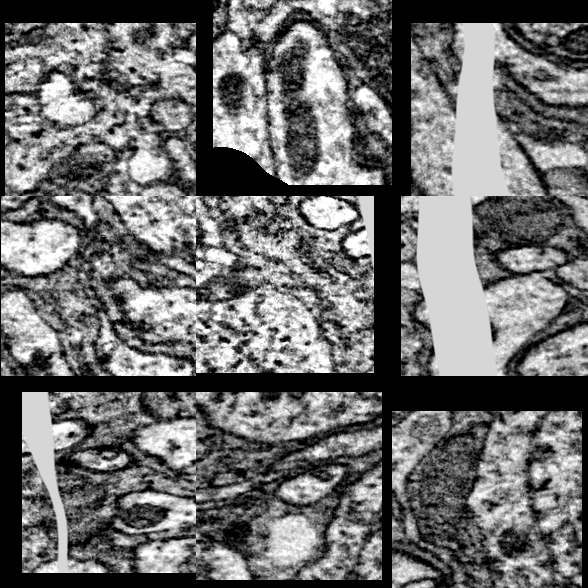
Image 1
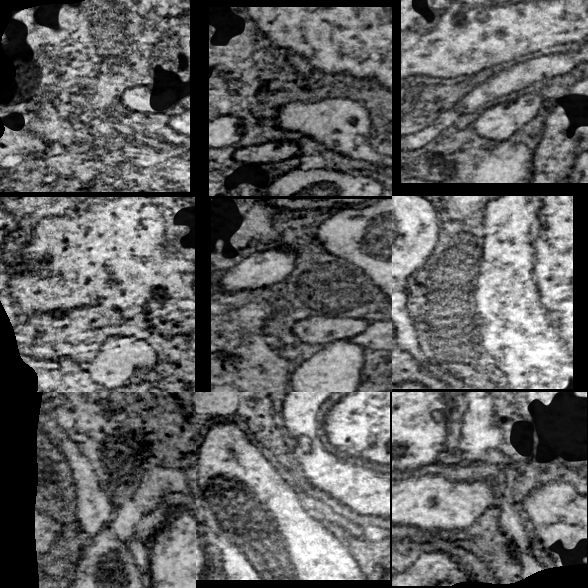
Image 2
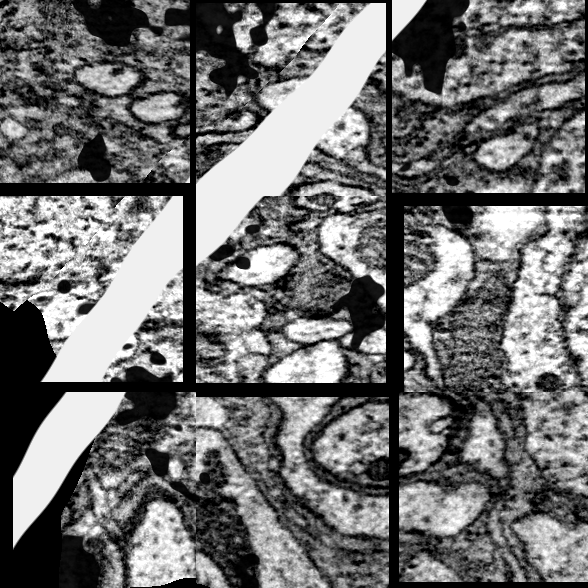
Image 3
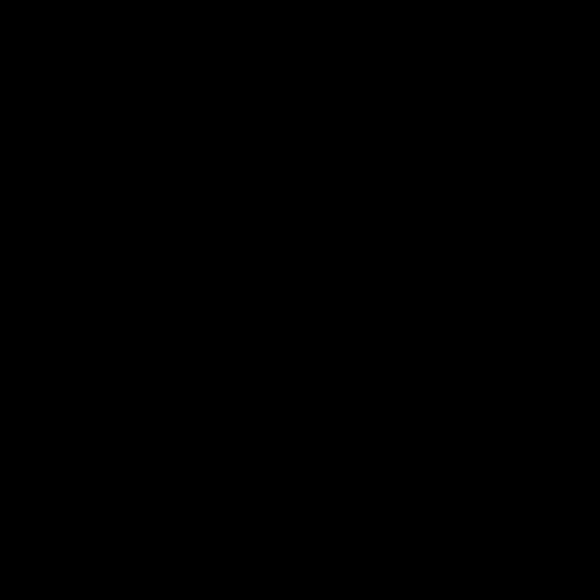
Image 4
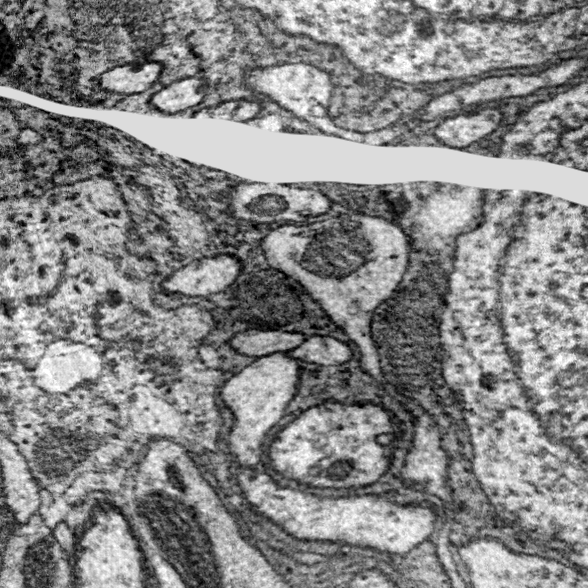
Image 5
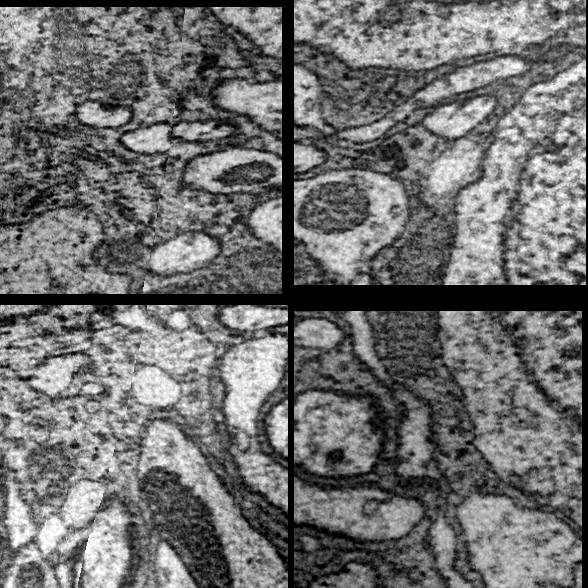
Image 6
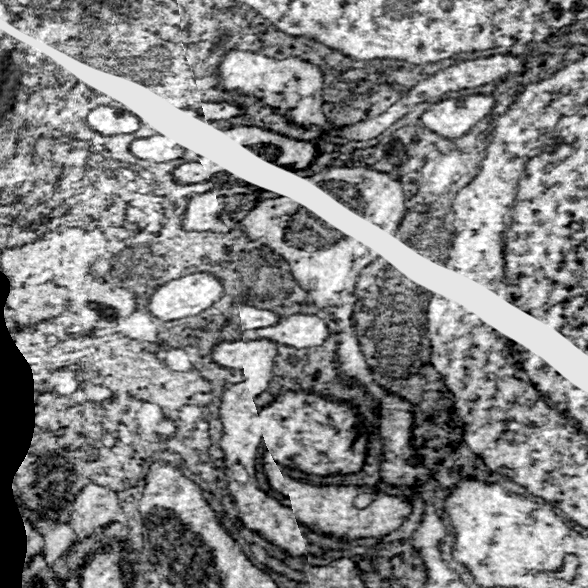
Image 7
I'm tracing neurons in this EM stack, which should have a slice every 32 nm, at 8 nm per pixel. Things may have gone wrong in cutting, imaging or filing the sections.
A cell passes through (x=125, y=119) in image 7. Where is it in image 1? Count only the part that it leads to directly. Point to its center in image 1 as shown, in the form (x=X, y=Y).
(x=325, y=212)

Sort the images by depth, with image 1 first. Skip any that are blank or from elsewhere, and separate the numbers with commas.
1, 3, 5, 2, 6, 7

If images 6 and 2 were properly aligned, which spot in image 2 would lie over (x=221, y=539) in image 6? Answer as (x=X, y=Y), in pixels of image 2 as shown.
(x=287, y=541)

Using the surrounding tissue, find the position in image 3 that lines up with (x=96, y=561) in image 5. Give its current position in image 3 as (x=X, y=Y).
(x=148, y=557)

